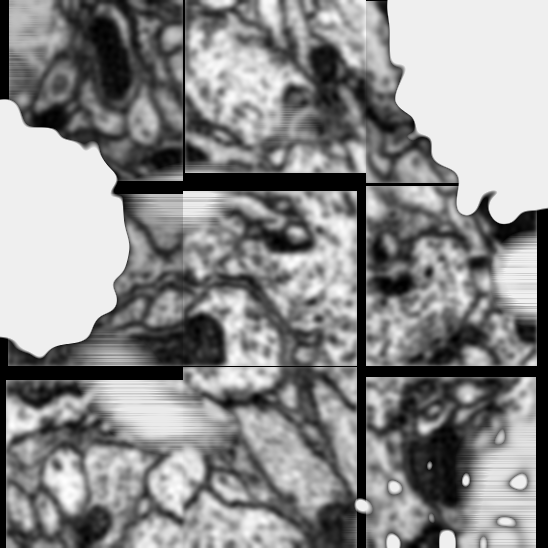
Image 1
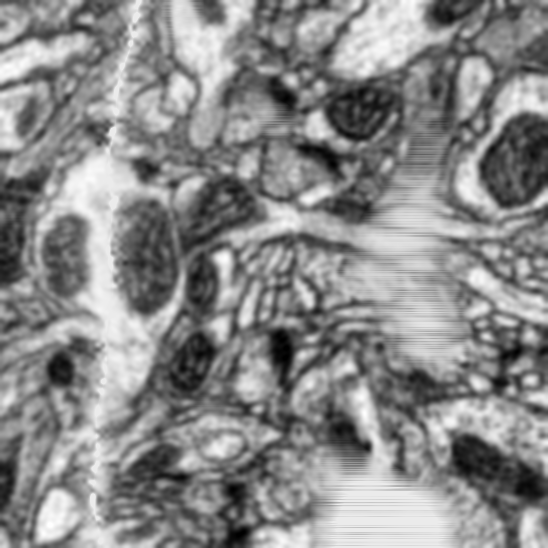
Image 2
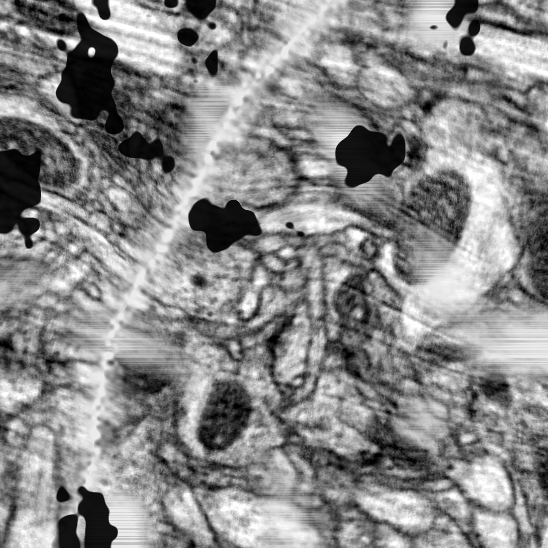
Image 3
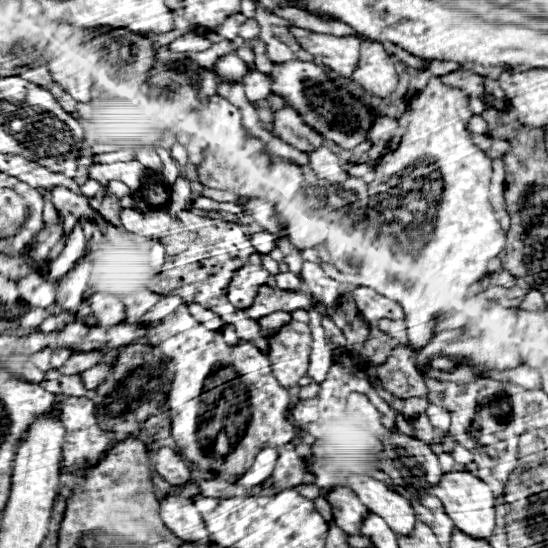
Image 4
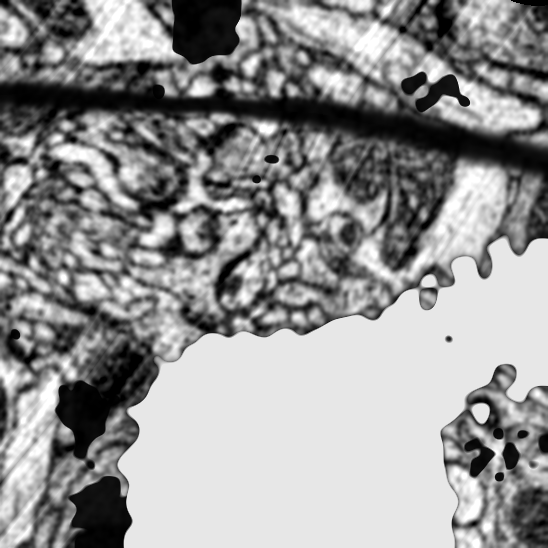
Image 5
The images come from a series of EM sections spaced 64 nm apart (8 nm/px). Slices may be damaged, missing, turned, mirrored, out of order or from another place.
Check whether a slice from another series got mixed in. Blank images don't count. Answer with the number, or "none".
1

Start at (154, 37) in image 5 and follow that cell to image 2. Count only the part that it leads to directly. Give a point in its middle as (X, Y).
(422, 17)

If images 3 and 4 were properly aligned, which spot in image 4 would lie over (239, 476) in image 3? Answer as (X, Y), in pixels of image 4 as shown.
(246, 482)

